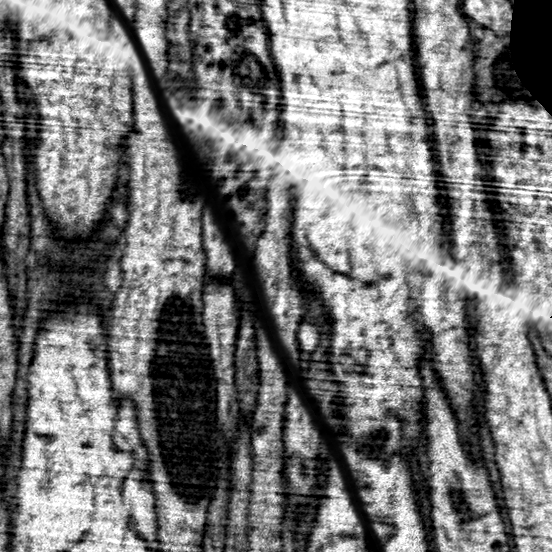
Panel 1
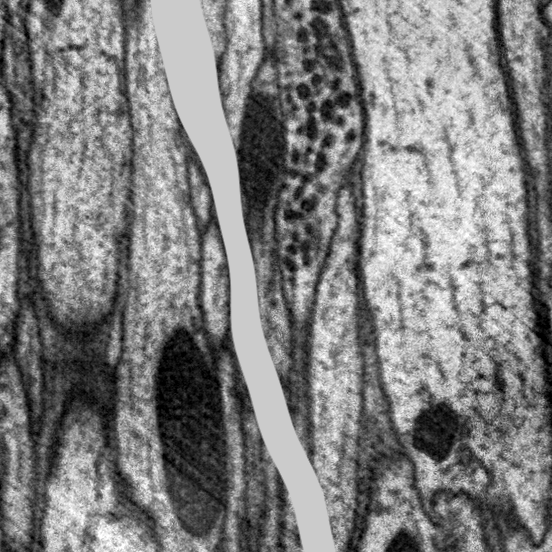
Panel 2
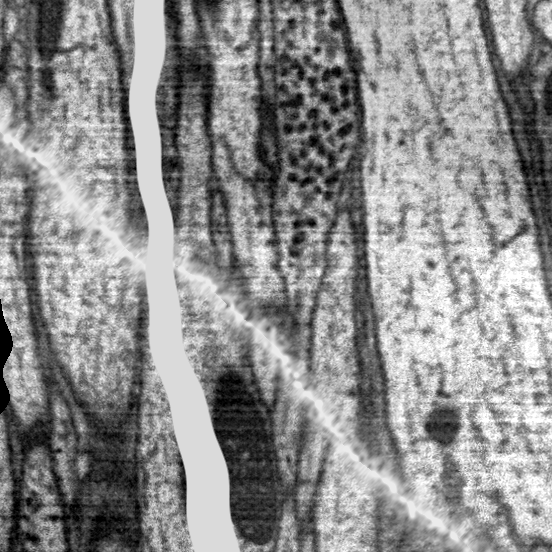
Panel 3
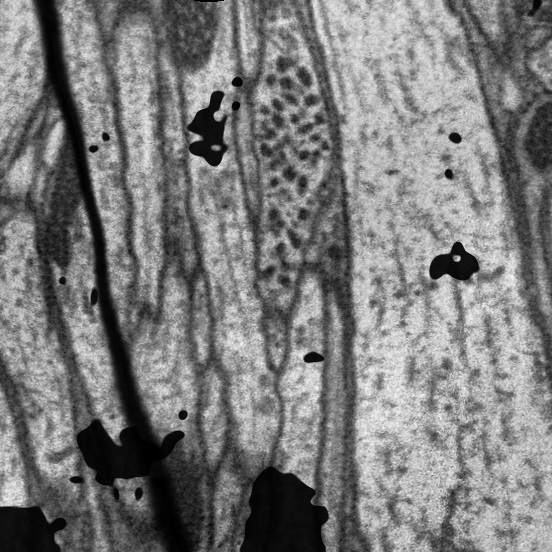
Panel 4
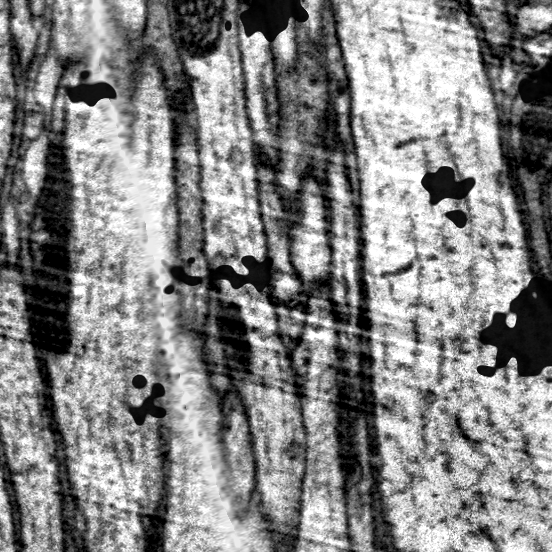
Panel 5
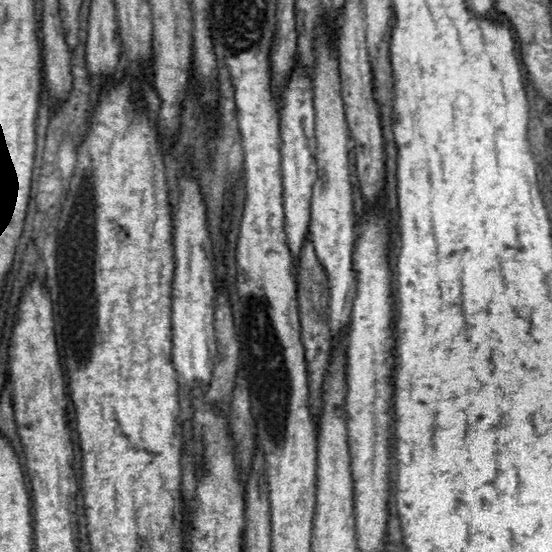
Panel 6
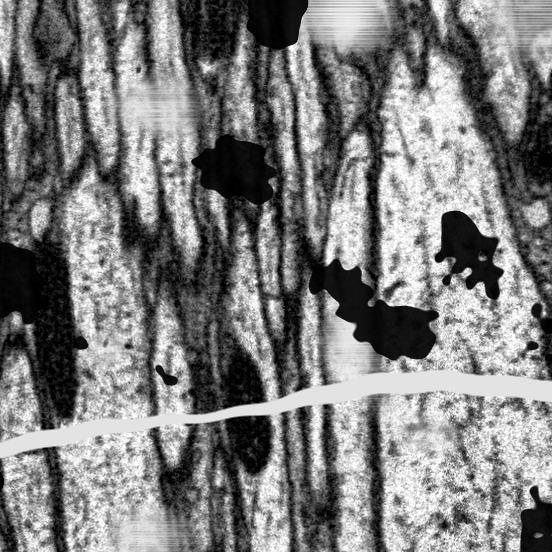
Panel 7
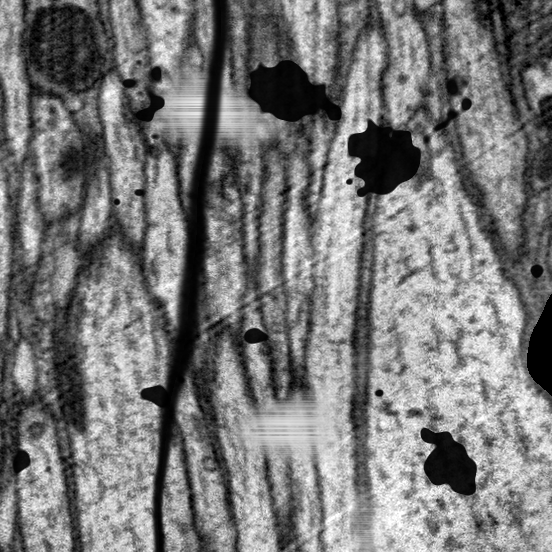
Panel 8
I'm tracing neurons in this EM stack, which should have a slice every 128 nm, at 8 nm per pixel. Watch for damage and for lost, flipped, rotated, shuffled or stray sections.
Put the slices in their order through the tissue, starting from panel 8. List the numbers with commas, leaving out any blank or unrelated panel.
8, 7, 6, 5, 4, 3, 2, 1

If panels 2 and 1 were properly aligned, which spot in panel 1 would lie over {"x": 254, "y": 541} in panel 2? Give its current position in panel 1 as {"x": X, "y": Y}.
{"x": 249, "y": 532}

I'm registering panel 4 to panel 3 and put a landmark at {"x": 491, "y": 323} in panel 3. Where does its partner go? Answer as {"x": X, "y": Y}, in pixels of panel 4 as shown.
{"x": 469, "y": 353}

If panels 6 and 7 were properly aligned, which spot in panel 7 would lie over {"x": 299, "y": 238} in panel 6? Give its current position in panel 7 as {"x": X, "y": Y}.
{"x": 270, "y": 238}

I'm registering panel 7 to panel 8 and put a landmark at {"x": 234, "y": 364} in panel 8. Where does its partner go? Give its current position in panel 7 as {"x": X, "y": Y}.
{"x": 258, "y": 357}

